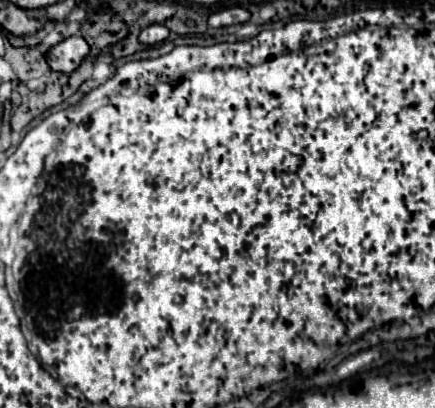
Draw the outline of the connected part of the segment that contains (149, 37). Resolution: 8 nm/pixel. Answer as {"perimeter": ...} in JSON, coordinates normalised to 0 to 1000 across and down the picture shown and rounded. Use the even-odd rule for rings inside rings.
{"perimeter":[[[352,56],[343,66],[333,66],[320,86],[320,100],[333,105],[333,110],[361,110],[361,105],[375,105],[384,91],[389,91],[389,71],[370,56]]]}

